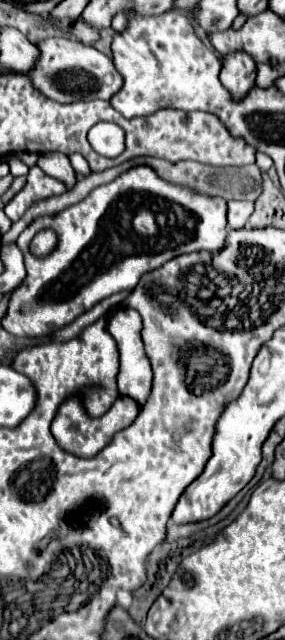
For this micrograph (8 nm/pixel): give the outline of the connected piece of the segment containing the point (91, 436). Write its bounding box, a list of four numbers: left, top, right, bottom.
[52,396,140,458]

